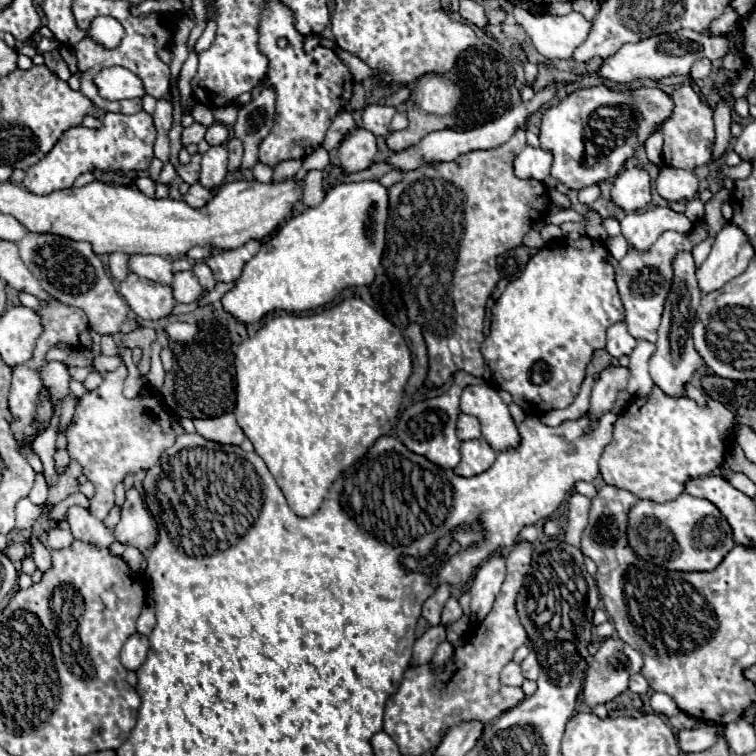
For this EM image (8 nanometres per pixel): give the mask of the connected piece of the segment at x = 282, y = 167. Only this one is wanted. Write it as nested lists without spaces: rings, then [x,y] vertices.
[[[284,160],[274,168],[274,180],[284,180],[288,176],[294,176],[302,168],[302,160]]]

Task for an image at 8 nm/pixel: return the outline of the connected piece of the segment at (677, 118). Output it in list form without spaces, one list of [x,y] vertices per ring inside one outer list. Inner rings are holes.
[[[682,84],[680,88],[676,88],[670,94],[670,98],[674,102],[674,110],[660,126],[660,132],[664,136],[664,148],[662,148],[664,164],[682,170],[694,170],[698,166],[708,164],[712,160],[712,144],[714,144],[712,108],[698,98],[698,94],[692,90],[690,84]]]

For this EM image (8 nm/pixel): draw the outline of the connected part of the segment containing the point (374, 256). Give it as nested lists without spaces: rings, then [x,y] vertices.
[[[366,180],[366,182],[342,182],[342,184],[336,184],[332,186],[332,190],[326,194],[324,202],[316,208],[306,208],[302,214],[296,214],[292,216],[290,220],[286,220],[282,224],[282,228],[278,228],[268,240],[264,240],[262,248],[250,258],[250,262],[246,262],[244,270],[242,270],[242,276],[234,282],[234,288],[228,290],[224,296],[222,296],[222,308],[226,314],[230,314],[234,320],[242,322],[242,324],[256,324],[260,322],[266,314],[270,312],[276,312],[276,310],[282,310],[282,312],[308,312],[308,310],[316,310],[316,308],[322,308],[326,304],[330,304],[342,290],[346,290],[348,286],[368,286],[374,282],[378,272],[381,270],[382,252],[384,252],[384,246],[386,246],[386,240],[384,240],[384,226],[386,226],[386,218],[388,218],[388,192],[386,188],[376,182],[376,180]]]

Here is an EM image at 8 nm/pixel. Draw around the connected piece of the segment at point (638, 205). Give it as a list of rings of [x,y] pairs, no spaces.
[[[636,162],[628,164],[626,170],[620,170],[616,180],[612,182],[610,200],[616,206],[624,208],[626,212],[646,208],[652,200],[648,172],[642,166],[638,166]]]

